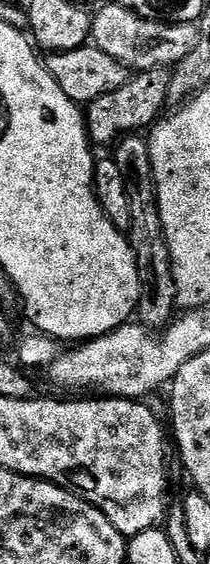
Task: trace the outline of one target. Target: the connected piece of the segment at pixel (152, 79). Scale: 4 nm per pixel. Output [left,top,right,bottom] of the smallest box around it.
[86,68,172,147]

